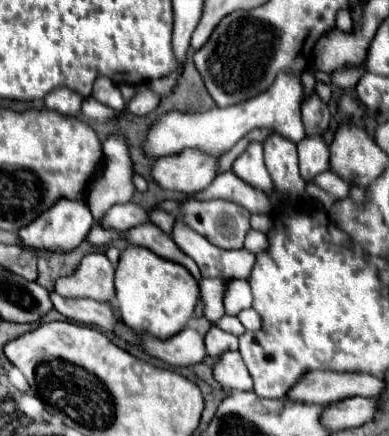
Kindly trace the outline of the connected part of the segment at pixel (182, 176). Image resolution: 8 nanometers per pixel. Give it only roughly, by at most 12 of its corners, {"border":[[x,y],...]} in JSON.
{"border":[[197,148],[153,164],[161,188],[195,194],[219,174],[219,158]]}

